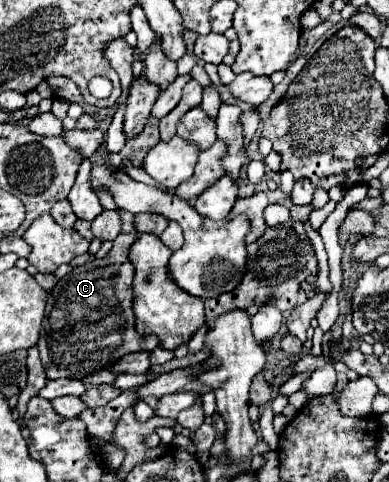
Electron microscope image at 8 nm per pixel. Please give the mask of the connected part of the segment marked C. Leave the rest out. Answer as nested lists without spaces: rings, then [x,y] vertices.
[[[120,210],[120,214],[122,214],[122,232],[114,240],[112,250],[100,260],[92,260],[84,266],[76,266],[68,276],[58,280],[56,288],[48,296],[46,316],[42,322],[38,348],[40,348],[40,358],[44,362],[44,368],[46,368],[46,376],[50,380],[54,380],[54,378],[78,378],[78,380],[82,380],[82,378],[86,378],[98,370],[110,368],[116,360],[120,360],[126,354],[140,352],[140,350],[152,352],[160,342],[158,336],[154,336],[154,334],[142,336],[136,332],[136,316],[132,310],[134,266],[128,258],[128,250],[134,244],[134,240],[138,240],[138,232],[134,228],[134,214],[130,214],[126,210],[124,212]]]

